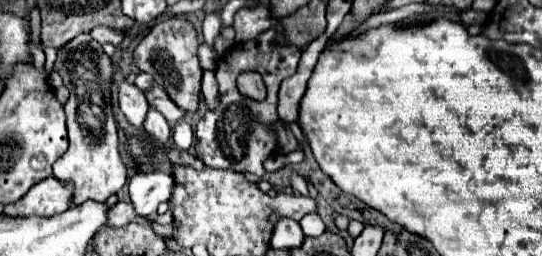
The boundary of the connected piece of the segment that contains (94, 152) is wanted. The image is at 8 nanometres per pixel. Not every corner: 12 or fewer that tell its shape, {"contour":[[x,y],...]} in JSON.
{"contour":[[83,33],[57,49],[69,149],[53,175],[73,203],[127,181],[113,61]]}

